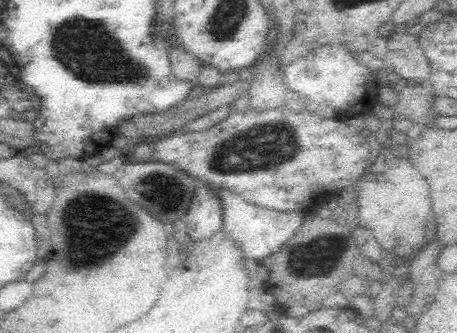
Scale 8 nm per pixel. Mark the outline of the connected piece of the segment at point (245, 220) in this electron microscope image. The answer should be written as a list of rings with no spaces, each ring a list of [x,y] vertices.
[[[220,189],[219,196],[224,206],[222,227],[228,229],[233,238],[243,245],[250,260],[253,261],[256,261],[254,258],[260,258],[258,260],[260,262],[264,258],[276,254],[284,244],[288,244],[298,234],[298,228],[304,224],[304,218],[302,218],[300,212],[282,212],[262,208],[246,202],[238,194],[225,189]]]

